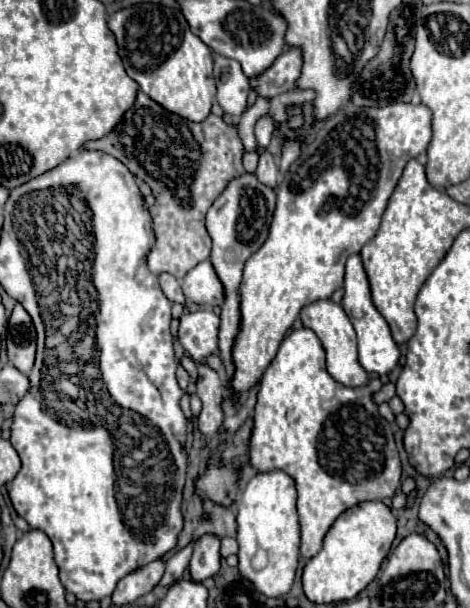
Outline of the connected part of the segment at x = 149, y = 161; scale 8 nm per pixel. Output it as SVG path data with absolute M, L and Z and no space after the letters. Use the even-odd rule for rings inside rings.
M140 90L134 106L122 116L116 128L100 140L86 142L84 148L102 150L118 158L134 176L150 184L156 196L156 204L150 208L156 244L148 254L148 268L154 274L168 272L182 280L190 268L210 256L210 236L204 228L204 216L226 184L244 172L244 146L236 126L228 126L214 114L198 124L184 120L164 110ZM178 180L184 180L188 186L180 186Z

